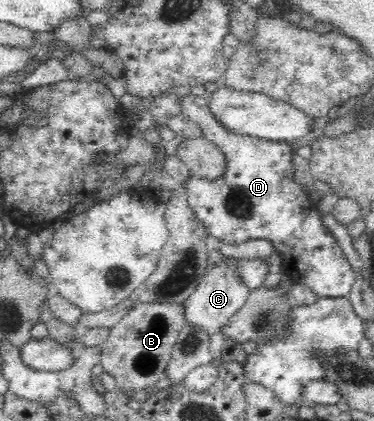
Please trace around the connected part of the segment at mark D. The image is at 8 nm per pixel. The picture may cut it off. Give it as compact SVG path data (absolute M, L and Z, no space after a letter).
M187 94L181 97L181 104L183 109L183 114L188 118L192 119L201 129L202 137L208 139L211 143L214 143L222 153L226 156L227 159L227 168L223 173L222 177L219 177L215 180L204 181L201 179L195 182L195 177L192 175L189 177L187 184L188 190L188 203L191 205L191 208L195 211L195 214L198 216L198 219L206 226L206 229L209 231L210 235L216 237L216 239L220 239L227 244L242 244L250 241L250 239L267 239L272 245L273 249L279 253L282 261L282 270L284 272L288 272L290 276L290 280L295 283L302 283L308 286L309 289L312 289L312 292L316 293L317 297L346 297L349 295L353 284L356 279L356 272L352 269L350 262L346 260L346 256L344 255L343 249L340 247L340 244L336 241L336 238L331 234L331 232L327 229L327 227L323 224L323 219L321 218L321 213L318 211L317 205L313 205L310 200L306 199L304 194L304 188L298 188L294 177L294 168L292 167L292 153L291 153L291 145L282 143L282 142L274 142L272 140L264 140L260 137L251 137L243 134L236 134L236 132L232 132L227 127L224 127L216 116L212 113L210 109L209 102L202 96L194 96L193 94Z

